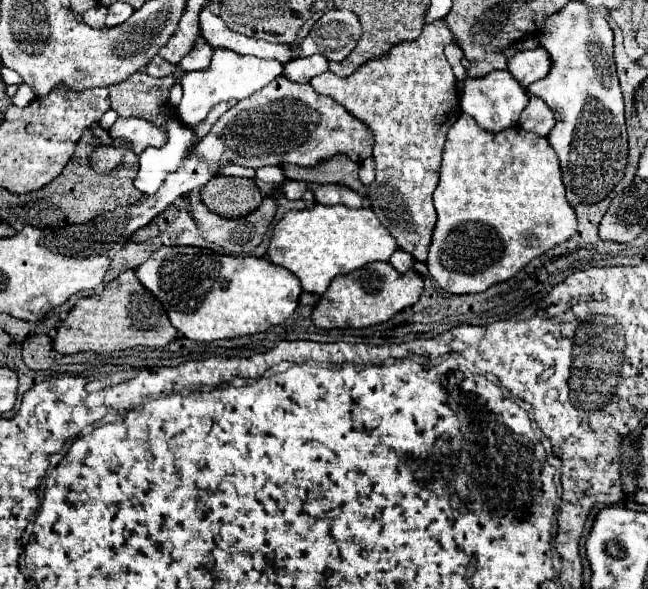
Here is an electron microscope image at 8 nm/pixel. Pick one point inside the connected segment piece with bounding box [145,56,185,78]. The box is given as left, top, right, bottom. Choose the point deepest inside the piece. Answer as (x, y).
(158, 67)

